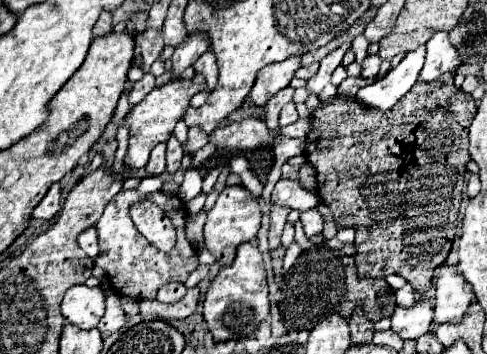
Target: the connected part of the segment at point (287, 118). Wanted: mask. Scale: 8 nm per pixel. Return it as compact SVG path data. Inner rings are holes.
M289 103L287 107L281 109L281 115L279 115L279 127L291 125L291 123L295 123L297 119L299 119L299 115L297 115L297 111L295 111L295 105Z

